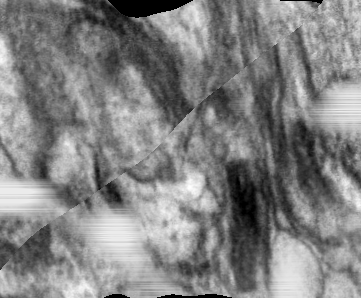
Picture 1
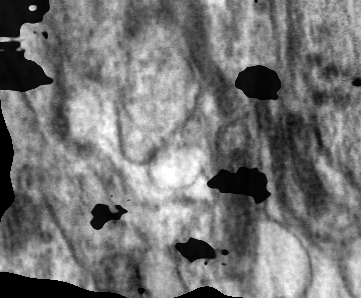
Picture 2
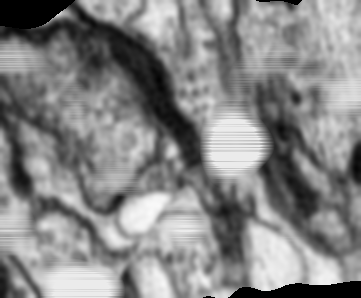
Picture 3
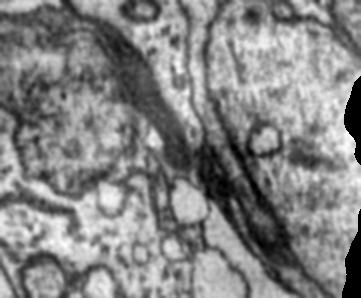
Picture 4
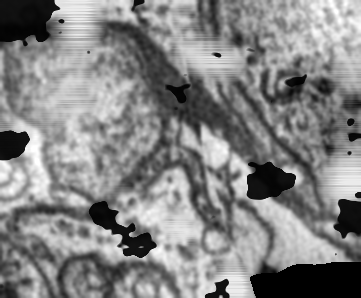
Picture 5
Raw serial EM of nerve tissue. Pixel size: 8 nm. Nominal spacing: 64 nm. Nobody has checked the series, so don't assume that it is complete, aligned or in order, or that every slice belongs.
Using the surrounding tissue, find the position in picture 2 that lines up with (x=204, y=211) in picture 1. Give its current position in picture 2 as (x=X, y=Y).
(x=196, y=197)

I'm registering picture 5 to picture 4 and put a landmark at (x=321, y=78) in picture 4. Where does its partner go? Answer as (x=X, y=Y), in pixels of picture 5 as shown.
(x=331, y=16)

